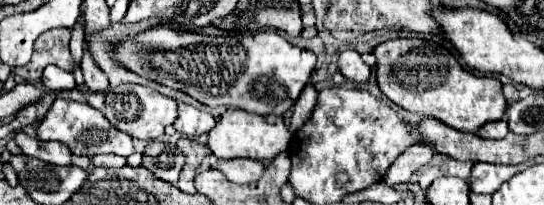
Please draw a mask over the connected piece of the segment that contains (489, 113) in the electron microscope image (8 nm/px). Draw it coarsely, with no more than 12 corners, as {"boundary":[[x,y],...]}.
{"boundary":[[423,39],[377,45],[377,83],[407,111],[477,133],[501,81]]}

